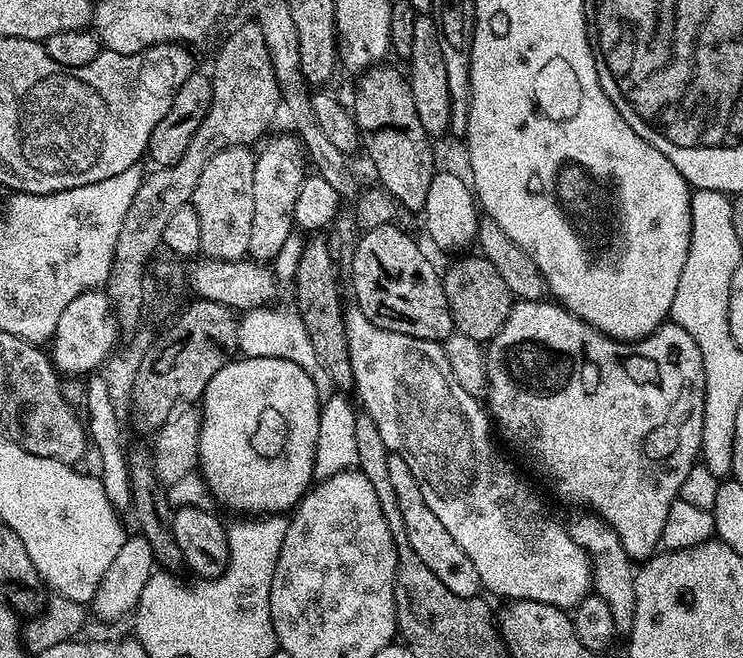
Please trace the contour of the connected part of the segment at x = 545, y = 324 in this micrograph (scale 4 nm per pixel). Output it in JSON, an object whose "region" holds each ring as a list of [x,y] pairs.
{"region":[[[551,299],[543,300],[522,300],[513,303],[512,312],[504,324],[504,329],[494,337],[487,341],[486,351],[484,354],[486,362],[486,378],[488,386],[486,389],[486,408],[490,413],[490,420],[493,425],[548,479],[548,484],[561,496],[564,500],[576,504],[572,506],[583,506],[585,509],[591,510],[605,520],[618,534],[618,538],[622,542],[622,546],[626,550],[626,554],[632,557],[633,561],[643,562],[653,555],[661,547],[660,539],[662,538],[662,526],[666,526],[666,514],[670,514],[670,506],[680,495],[682,490],[682,482],[686,482],[686,474],[690,474],[690,470],[698,462],[700,453],[700,443],[702,442],[702,418],[704,417],[704,367],[702,366],[702,350],[698,350],[698,342],[694,342],[694,338],[690,338],[690,334],[686,334],[686,330],[682,330],[682,326],[671,322],[665,322],[660,327],[655,328],[646,338],[625,342],[623,340],[612,340],[606,334],[602,334],[594,326],[590,326],[582,318],[578,318],[570,310],[566,310],[562,305],[553,302]]]}

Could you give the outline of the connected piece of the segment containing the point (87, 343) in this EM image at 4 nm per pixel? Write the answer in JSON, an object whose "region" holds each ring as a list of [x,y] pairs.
{"region":[[[93,290],[78,294],[78,298],[74,298],[74,302],[62,310],[50,341],[50,359],[55,364],[57,373],[65,377],[81,378],[95,373],[113,355],[116,332],[118,333],[118,316],[107,291]]]}

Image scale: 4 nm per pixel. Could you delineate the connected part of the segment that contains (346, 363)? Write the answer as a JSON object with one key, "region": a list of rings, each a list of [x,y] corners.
{"region":[[[313,235],[305,243],[301,258],[298,261],[294,279],[294,286],[296,286],[294,309],[301,316],[302,322],[305,323],[306,333],[309,334],[311,345],[314,346],[315,356],[327,374],[330,374],[334,388],[341,393],[348,394],[353,391],[353,386],[350,354],[346,342],[346,324],[344,322],[346,306],[344,302],[340,302],[340,280],[336,277],[338,261],[330,244],[328,249],[327,242],[320,236],[323,235]]]}

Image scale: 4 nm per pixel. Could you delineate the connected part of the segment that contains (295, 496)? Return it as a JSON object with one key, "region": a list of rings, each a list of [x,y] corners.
{"region":[[[234,358],[206,386],[202,397],[202,419],[200,421],[200,458],[198,461],[198,472],[203,477],[209,490],[211,499],[225,504],[232,512],[242,512],[248,518],[267,517],[273,514],[288,514],[295,509],[296,505],[303,500],[304,495],[310,491],[315,477],[315,444],[318,442],[319,414],[322,403],[322,393],[315,389],[314,382],[309,374],[302,370],[297,363],[287,361],[286,358]]]}

